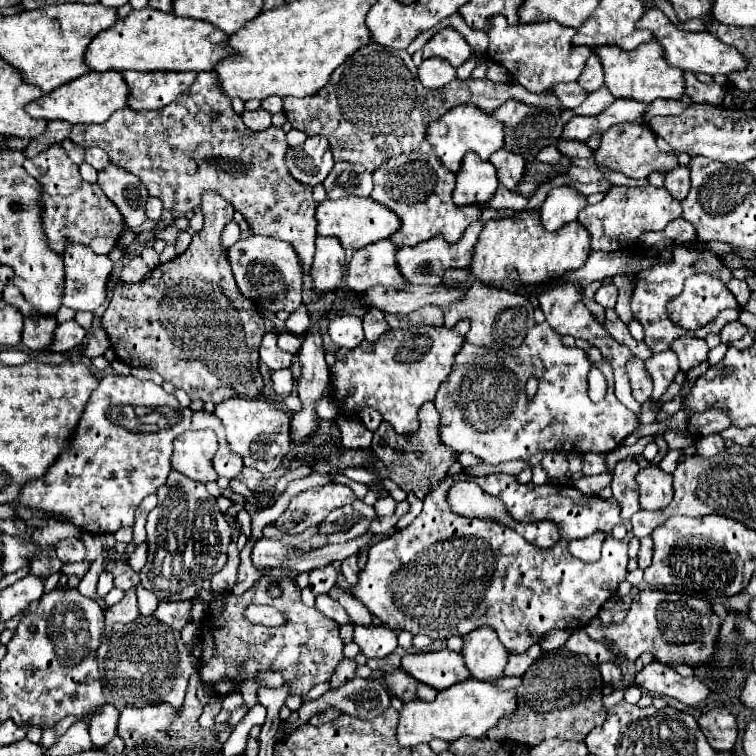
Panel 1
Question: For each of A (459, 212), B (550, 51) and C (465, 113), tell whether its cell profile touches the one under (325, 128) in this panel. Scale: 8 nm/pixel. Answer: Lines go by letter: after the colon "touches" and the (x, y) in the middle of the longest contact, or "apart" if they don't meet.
A: touches (392, 157)
B: touches (528, 89)
C: touches (451, 109)

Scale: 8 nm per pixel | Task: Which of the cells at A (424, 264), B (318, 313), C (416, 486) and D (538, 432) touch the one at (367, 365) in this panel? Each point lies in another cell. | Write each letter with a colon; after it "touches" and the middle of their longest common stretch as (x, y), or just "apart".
A: apart
B: touches (329, 375)
C: touches (418, 422)
D: touches (451, 367)

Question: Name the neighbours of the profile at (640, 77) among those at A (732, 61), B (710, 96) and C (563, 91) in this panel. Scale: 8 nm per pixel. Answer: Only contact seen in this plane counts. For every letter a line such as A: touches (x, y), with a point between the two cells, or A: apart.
A: touches (667, 60)
B: touches (685, 83)
C: apart

